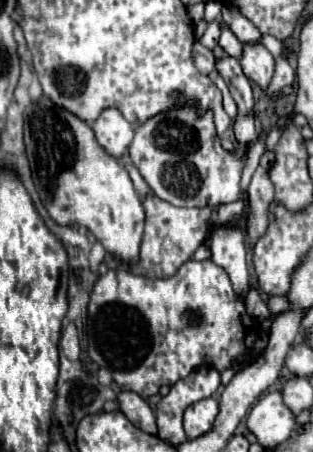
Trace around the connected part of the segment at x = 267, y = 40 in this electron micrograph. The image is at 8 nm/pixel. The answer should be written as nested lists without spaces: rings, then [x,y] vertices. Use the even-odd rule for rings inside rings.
[[[261,34],[261,44],[277,58],[279,54],[281,54],[281,50],[283,50],[283,42],[281,40],[277,40],[277,38],[273,38],[273,36],[269,36],[269,34]]]

